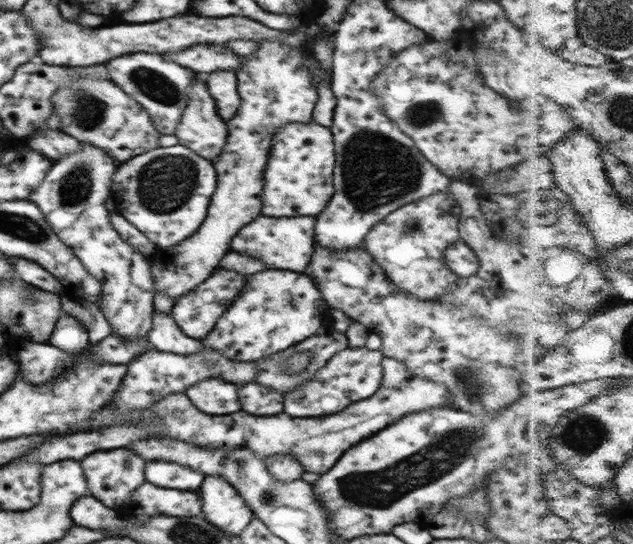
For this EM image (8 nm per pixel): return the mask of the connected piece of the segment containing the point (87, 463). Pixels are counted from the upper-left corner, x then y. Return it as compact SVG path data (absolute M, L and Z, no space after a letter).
M123 447L99 450L89 454L80 464L83 466L83 474L87 483L87 494L101 500L105 506L115 510L118 515L121 508L127 506L131 492L145 482L143 468L145 468L146 462L131 452L131 450Z

